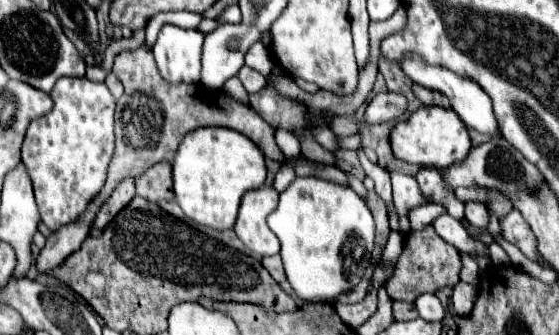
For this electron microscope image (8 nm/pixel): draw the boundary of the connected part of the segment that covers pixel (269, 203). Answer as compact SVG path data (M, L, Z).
M259 187L247 191L241 199L239 217L235 223L237 237L247 245L247 252L257 258L265 255L277 255L281 245L275 233L267 227L265 219L271 211L275 211L279 201L279 193L273 187Z

